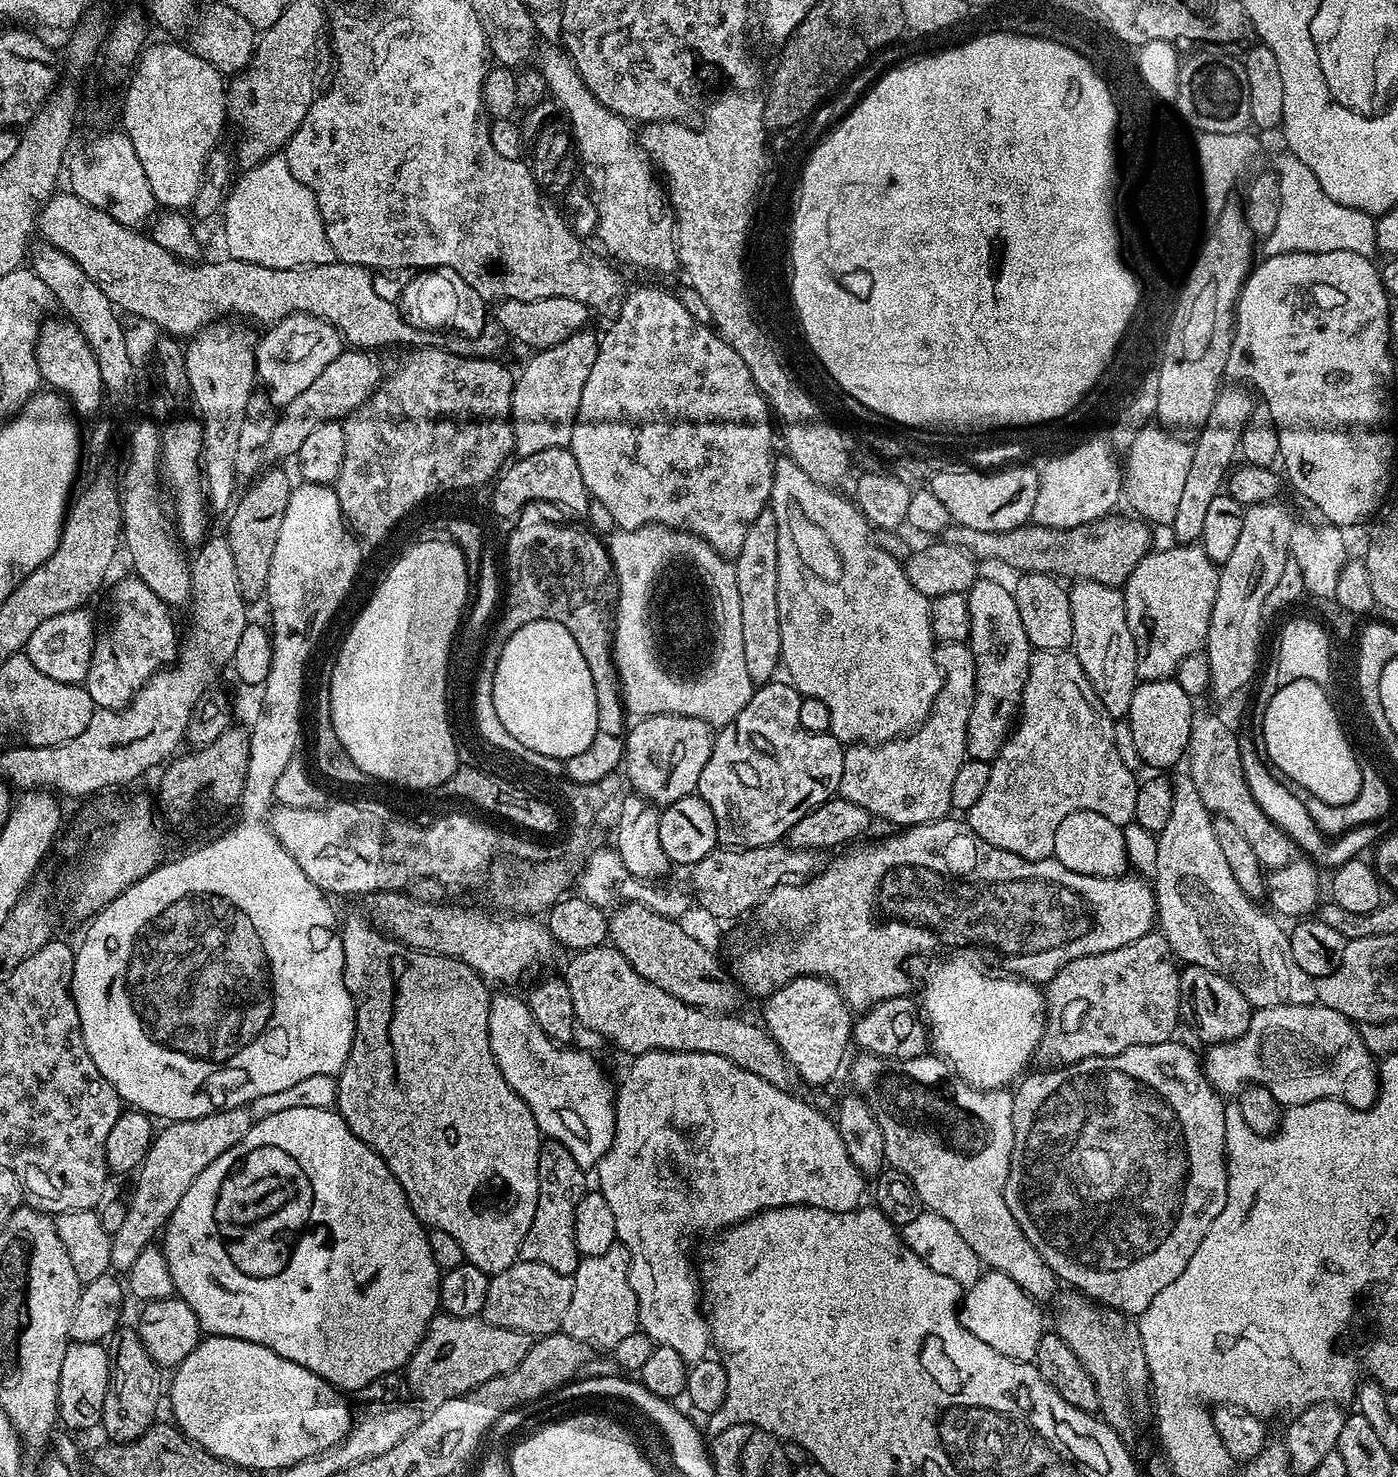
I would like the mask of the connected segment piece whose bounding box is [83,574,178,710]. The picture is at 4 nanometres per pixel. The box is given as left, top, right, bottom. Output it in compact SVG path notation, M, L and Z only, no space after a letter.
M128 574L125 580L120 580L113 590L112 596L116 599L116 613L112 616L112 633L108 637L97 639L92 650L92 665L85 678L83 686L89 692L97 709L127 708L133 696L147 680L161 669L173 665L177 661L178 645L176 646L176 624L172 621L173 609L146 582L142 582L135 574Z

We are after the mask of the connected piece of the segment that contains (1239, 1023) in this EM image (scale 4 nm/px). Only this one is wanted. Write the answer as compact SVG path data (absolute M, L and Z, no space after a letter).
M1187 965L1181 971L1180 1009L1181 1019L1206 1046L1237 1040L1249 1029L1254 1011L1245 995L1225 976L1196 965Z

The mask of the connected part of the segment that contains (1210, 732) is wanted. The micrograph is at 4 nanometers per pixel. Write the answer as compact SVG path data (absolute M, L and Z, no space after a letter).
M1204 716L1195 721L1186 753L1187 775L1198 786L1198 795L1213 817L1221 816L1234 822L1240 833L1250 841L1258 862L1264 869L1281 868L1297 855L1295 842L1263 812L1248 785L1240 753L1242 745L1234 728L1216 716Z

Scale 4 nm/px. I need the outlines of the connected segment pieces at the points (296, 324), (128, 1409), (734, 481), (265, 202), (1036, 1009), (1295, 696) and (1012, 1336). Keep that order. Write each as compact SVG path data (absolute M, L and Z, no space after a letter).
M294 313L271 325L265 332L268 333L259 337L256 346L256 378L261 385L268 387L265 388L266 395L277 406L289 404L298 398L342 351L339 329L329 320L310 313Z
M121 1326L116 1329L107 1345L108 1355L108 1389L106 1402L102 1406L100 1424L109 1441L125 1444L137 1440L151 1428L156 1416L156 1403L162 1400L162 1369L156 1364L146 1350L139 1331L135 1327Z
M636 288L625 295L621 302L620 316L609 323L604 336L599 337L600 349L598 358L590 369L590 378L586 378L586 386L582 389L582 402L578 402L578 414L574 421L571 449L574 462L578 462L578 470L582 473L582 482L586 482L589 497L595 503L606 506L610 510L610 518L614 518L616 528L629 532L635 528L645 528L648 524L661 524L667 528L679 528L681 532L692 532L701 536L718 555L734 558L742 550L742 541L750 526L754 526L754 518L769 507L772 499L772 424L773 417L764 395L754 386L750 378L750 370L746 370L746 362L734 354L734 350L723 340L720 333L709 325L695 321L685 306L682 306L679 295L663 292L660 288Z
M286 170L272 172L268 180L240 180L231 185L222 208L224 236L228 239L227 255L234 259L258 263L259 266L290 268L311 264L330 263L334 260L330 238L326 238L324 219L320 216L314 194L294 174Z
M960 956L953 960L936 960L925 970L924 989L918 995L918 1003L930 1033L931 1051L948 1061L953 1073L975 1088L1004 1090L1019 1081L1025 1071L1023 1068L1033 1063L1036 1047L1044 1033L1045 993L1030 980L1011 974L1003 975L987 976Z
M1294 684L1293 690L1277 697L1277 701L1272 703L1272 708L1268 708L1268 748L1272 748L1276 764L1280 764L1280 768L1284 768L1288 776L1298 776L1301 782L1310 782L1314 786L1316 796L1330 798L1332 804L1341 804L1344 799L1356 796L1358 778L1355 760L1358 752L1348 745L1344 728L1336 717L1338 708L1326 693L1328 692L1317 684Z
M988 1270L980 1275L972 1288L963 1293L958 1311L960 1324L970 1330L974 1338L986 1342L986 1346L998 1350L998 1354L1006 1354L1006 1358L1030 1364L1035 1361L1038 1342L1046 1331L1040 1308L1041 1305L1027 1296L1014 1278Z

